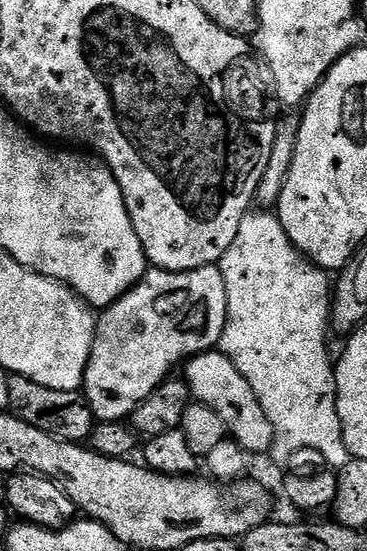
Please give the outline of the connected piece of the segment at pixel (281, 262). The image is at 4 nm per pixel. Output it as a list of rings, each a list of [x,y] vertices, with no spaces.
[[[250,211],[245,214],[245,218],[239,223],[235,243],[231,243],[231,247],[227,247],[227,251],[221,256],[219,266],[227,287],[227,311],[229,312],[219,349],[227,359],[231,359],[231,363],[235,363],[239,375],[243,375],[243,379],[247,379],[247,383],[251,383],[251,391],[255,391],[255,399],[259,399],[260,405],[263,406],[263,411],[267,411],[267,419],[271,419],[271,427],[273,428],[271,458],[273,457],[274,463],[280,465],[280,467],[285,467],[295,451],[303,448],[314,448],[323,455],[326,466],[332,467],[337,471],[344,469],[351,460],[351,454],[347,443],[343,439],[343,427],[339,419],[335,361],[334,358],[329,358],[329,345],[325,342],[329,337],[329,333],[331,334],[331,297],[317,297],[317,283],[331,283],[330,274],[326,270],[317,268],[304,253],[301,253],[293,246],[291,239],[283,231],[281,221],[277,218],[276,212],[273,211]]]

